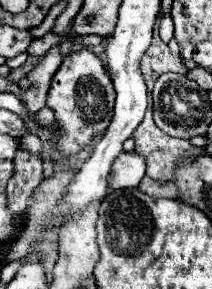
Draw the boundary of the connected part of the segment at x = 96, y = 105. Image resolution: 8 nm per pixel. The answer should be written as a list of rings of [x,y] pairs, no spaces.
[[[90,50],[68,54],[60,64],[56,76],[52,78],[46,100],[46,106],[54,110],[54,118],[58,124],[58,130],[50,136],[50,140],[56,142],[54,148],[68,158],[84,150],[94,136],[104,134],[104,130],[108,128],[108,114],[112,114],[114,98],[116,92],[112,80],[96,54],[92,54]]]

